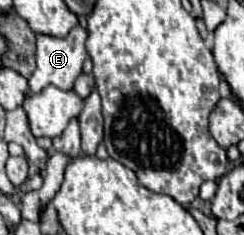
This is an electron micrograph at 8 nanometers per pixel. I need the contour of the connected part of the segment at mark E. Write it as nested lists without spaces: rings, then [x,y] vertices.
[[[81,27],[71,29],[71,33],[65,39],[37,35],[37,69],[33,71],[33,75],[29,79],[29,89],[31,89],[29,93],[35,95],[41,89],[45,89],[47,85],[55,85],[63,91],[71,91],[75,79],[81,75],[81,65],[87,59],[85,41],[87,41],[87,31]]]

